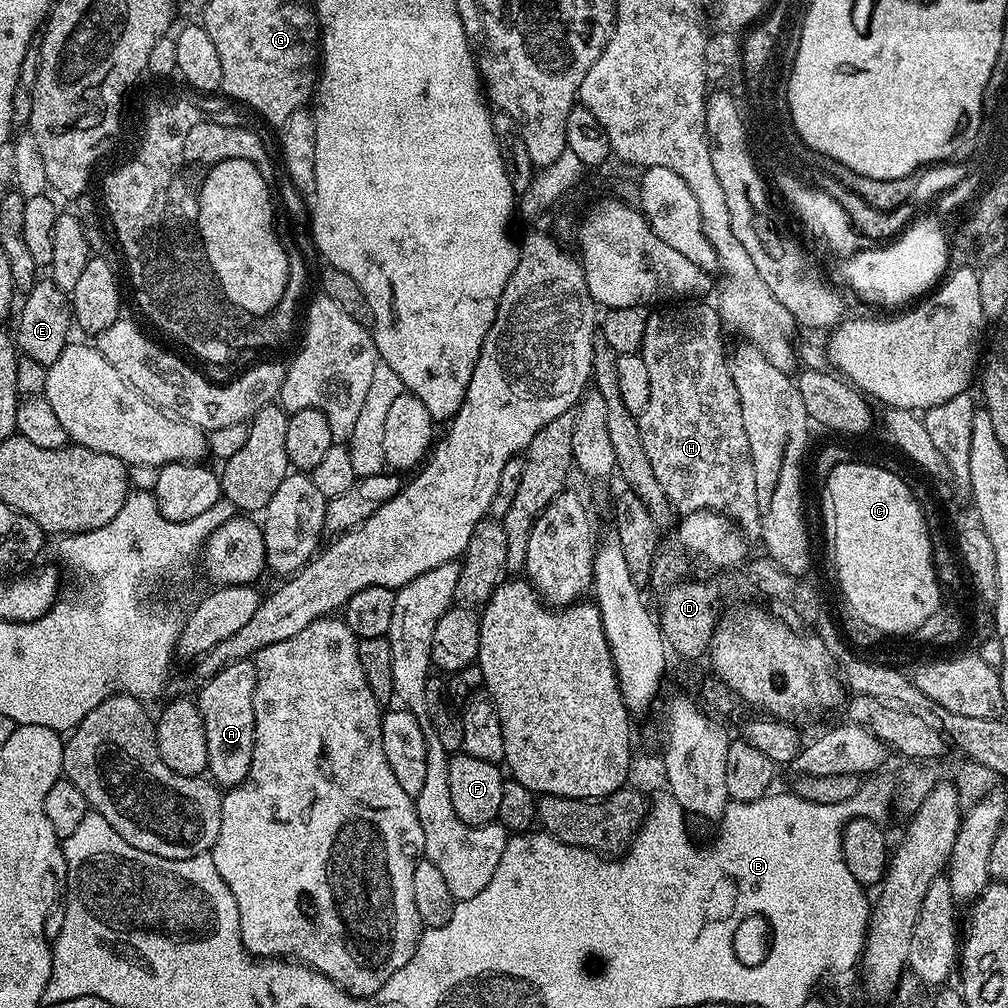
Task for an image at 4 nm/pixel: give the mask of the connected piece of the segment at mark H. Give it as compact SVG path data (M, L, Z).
M704 300L676 302L659 307L660 310L653 309L648 315L645 338L638 353L646 362L650 378L650 402L643 404L638 412L640 441L673 513L711 510L727 516L745 533L755 533L760 527L760 511L756 505L750 438L746 438L746 426L742 426L742 406L728 369L719 309L706 303Z

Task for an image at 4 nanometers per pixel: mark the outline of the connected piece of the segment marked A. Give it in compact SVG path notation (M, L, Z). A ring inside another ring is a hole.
M251 659L235 660L220 668L213 676L203 681L204 688L198 695L202 722L206 730L207 775L221 789L227 790L243 782L250 770L254 750L254 686L256 665Z

